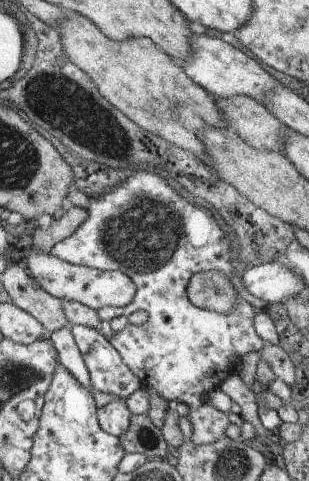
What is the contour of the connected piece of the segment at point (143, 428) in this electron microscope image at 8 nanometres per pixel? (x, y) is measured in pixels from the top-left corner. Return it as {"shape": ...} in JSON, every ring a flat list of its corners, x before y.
{"shape":[[132,415,128,431,119,437,121,446,128,453,143,455,147,461,173,459,174,451,164,440,162,432,147,415]]}

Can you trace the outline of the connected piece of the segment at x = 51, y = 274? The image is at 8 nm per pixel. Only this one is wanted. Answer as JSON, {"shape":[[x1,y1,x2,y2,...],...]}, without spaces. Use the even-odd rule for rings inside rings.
{"shape":[[31,248,29,255,24,253,18,259,45,292,64,301,80,302,97,312,103,307,127,306,135,296,132,280,121,271,100,271,83,265,72,265,36,248]]}

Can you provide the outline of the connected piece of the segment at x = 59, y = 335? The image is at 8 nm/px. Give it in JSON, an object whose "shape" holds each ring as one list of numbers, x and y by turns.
{"shape":[[71,326,62,327,61,330,49,334,51,342,58,352,58,362,67,369,70,374,74,375,83,386,93,388,91,375,83,360,82,354,72,337]]}

